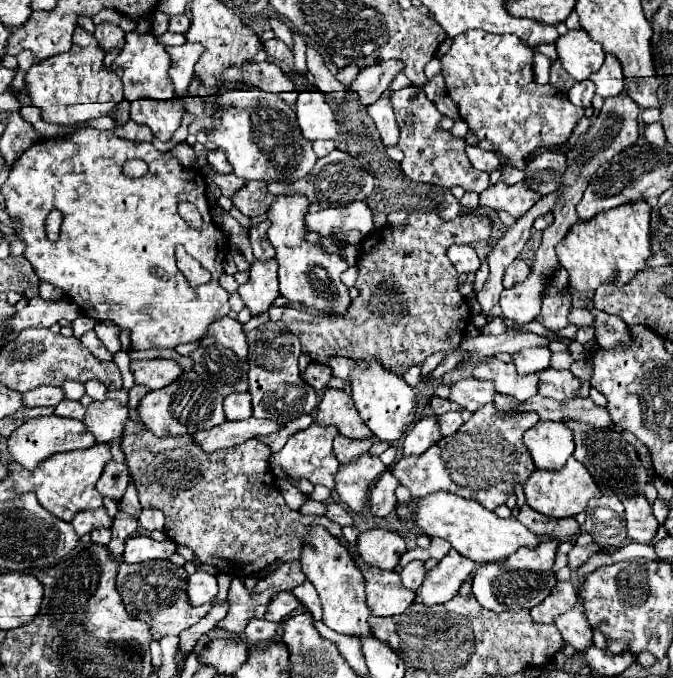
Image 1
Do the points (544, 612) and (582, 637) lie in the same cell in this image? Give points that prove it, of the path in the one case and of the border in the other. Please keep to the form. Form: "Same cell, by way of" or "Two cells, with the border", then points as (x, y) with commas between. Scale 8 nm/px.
Two cells, with the border (554, 624), (557, 617), (560, 617), (562, 614), (565, 614), (566, 612), (569, 612), (577, 604), (577, 601), (579, 601)

